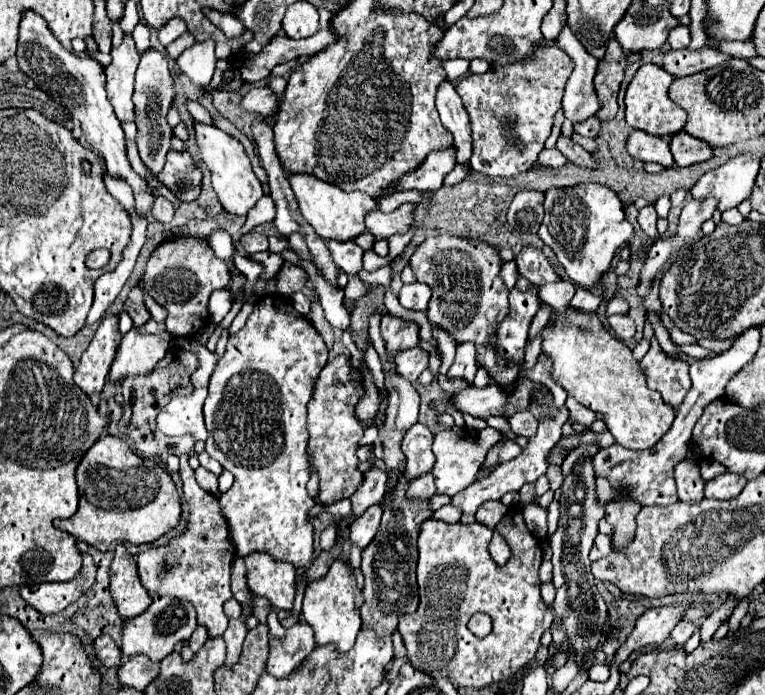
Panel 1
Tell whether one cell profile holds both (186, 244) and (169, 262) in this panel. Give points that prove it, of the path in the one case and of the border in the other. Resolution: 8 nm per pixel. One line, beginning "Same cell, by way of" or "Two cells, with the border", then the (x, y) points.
Same cell, by way of (176, 254)

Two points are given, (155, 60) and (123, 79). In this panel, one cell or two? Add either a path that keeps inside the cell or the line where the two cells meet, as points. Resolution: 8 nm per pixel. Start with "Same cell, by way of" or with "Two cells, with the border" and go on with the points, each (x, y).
Two cells, with the border (134, 122), (135, 106), (132, 102), (132, 90), (134, 88), (134, 78), (137, 72), (137, 67), (140, 63), (140, 53)

